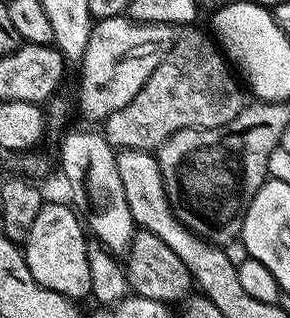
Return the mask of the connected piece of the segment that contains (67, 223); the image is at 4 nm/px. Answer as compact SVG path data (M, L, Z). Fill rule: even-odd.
M43 202L34 228L25 237L24 254L32 277L44 289L67 295L75 301L82 301L85 295L91 294L88 231L80 222L80 215L68 204Z

